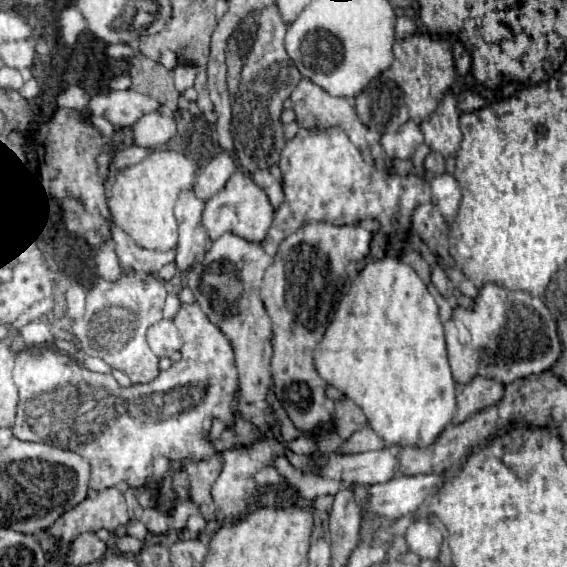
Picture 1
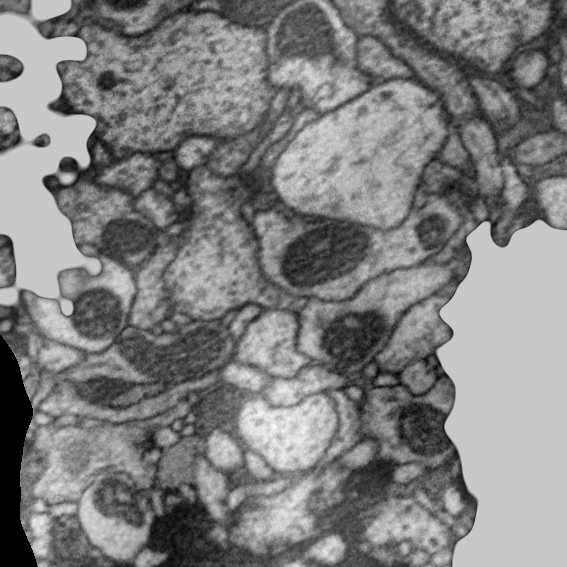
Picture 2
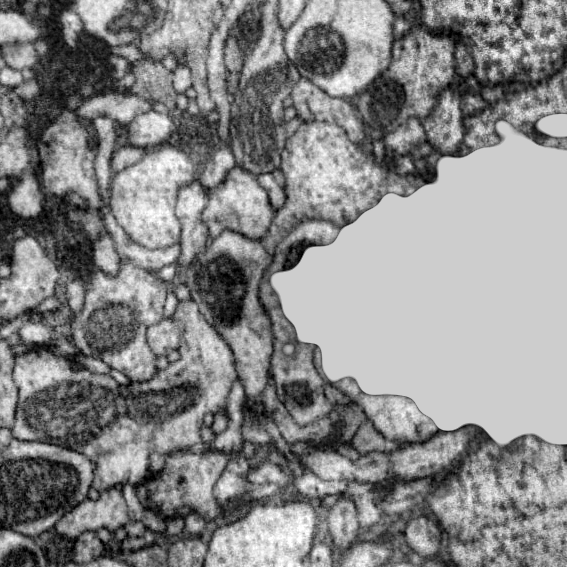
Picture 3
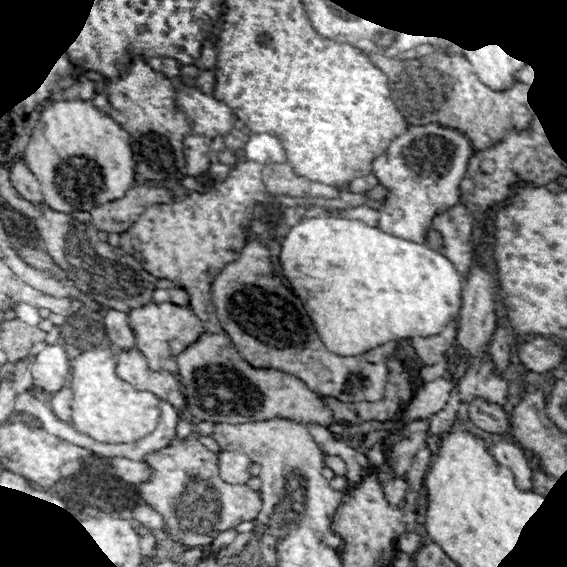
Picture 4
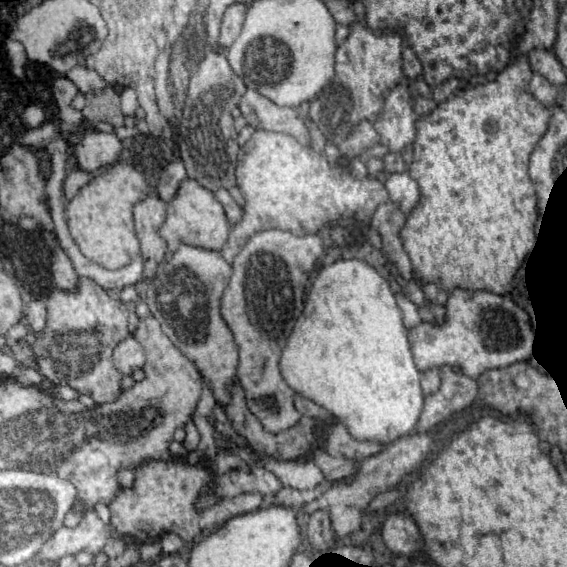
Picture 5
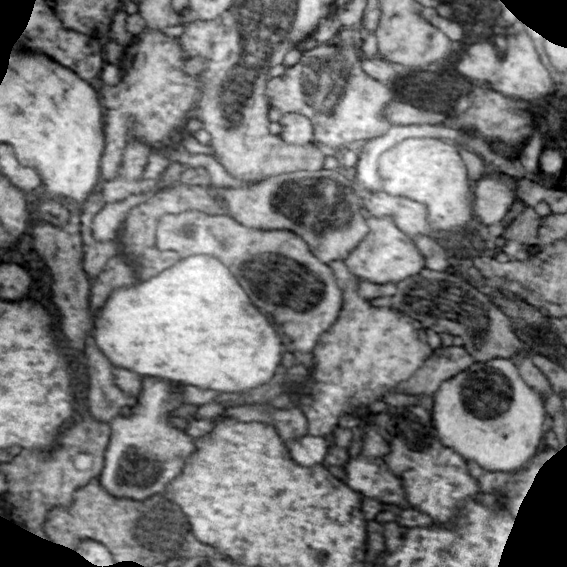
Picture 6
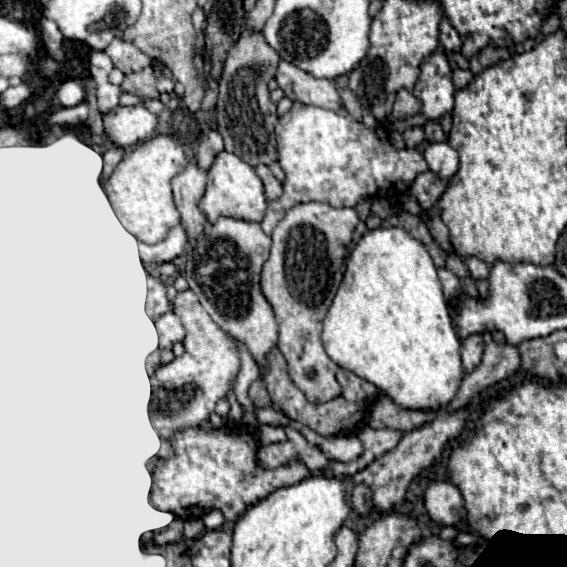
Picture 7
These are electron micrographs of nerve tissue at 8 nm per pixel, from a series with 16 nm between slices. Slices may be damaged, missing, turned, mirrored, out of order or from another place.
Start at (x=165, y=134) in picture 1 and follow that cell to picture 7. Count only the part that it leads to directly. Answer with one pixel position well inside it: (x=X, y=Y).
(x=124, y=126)

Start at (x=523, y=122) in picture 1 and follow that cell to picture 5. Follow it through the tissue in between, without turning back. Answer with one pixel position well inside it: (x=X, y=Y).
(x=475, y=224)

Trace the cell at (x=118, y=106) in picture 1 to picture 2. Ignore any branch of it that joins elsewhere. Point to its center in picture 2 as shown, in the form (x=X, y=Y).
(x=212, y=487)

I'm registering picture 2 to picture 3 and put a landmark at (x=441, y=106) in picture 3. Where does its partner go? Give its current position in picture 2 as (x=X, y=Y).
(x=113, y=182)

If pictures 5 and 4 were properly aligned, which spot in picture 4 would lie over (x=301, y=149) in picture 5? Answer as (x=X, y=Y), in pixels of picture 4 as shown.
(x=170, y=205)

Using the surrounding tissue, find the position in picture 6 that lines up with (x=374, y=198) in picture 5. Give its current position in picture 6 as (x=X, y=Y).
(x=315, y=421)

